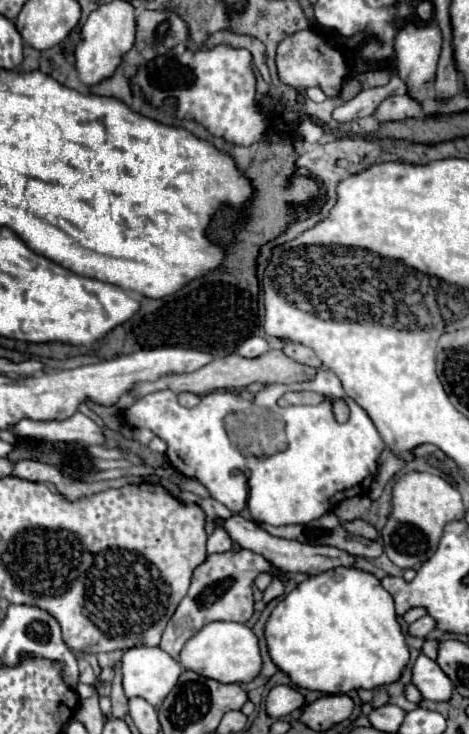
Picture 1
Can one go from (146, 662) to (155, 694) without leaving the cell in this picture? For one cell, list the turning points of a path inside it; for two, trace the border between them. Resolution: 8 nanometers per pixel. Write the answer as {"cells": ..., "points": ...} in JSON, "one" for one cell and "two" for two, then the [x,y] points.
{"cells":"one","points":[[149,678]]}

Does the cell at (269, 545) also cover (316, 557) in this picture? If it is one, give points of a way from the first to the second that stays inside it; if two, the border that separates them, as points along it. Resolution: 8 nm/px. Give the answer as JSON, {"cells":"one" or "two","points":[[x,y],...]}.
{"cells":"one","points":[[314,560]]}

